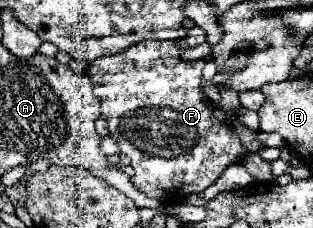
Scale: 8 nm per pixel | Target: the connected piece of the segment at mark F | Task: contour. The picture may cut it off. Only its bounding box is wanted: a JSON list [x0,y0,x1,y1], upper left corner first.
[87,39,264,203]

